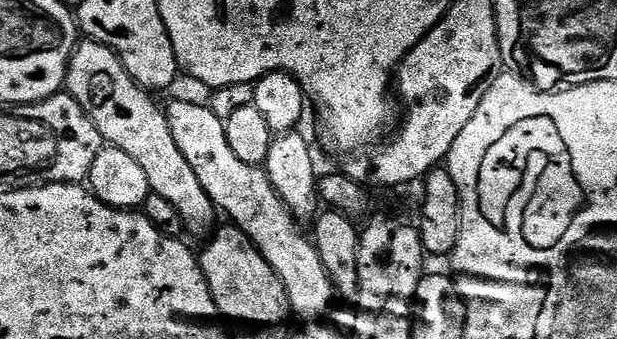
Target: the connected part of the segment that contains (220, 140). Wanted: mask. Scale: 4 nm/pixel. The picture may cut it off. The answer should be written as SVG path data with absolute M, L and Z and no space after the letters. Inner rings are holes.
M172 99L166 104L165 110L173 141L177 141L177 149L185 153L185 161L193 165L197 181L201 181L205 193L209 193L216 208L222 214L224 211L231 218L228 220L255 242L255 248L279 274L287 290L292 312L296 316L299 314L303 321L315 321L323 317L330 309L331 302L336 302L335 286L314 242L299 232L300 224L292 217L285 201L281 201L277 189L273 189L266 170L262 166L254 167L241 161L241 157L233 153L227 140L224 120L216 117L210 107Z

